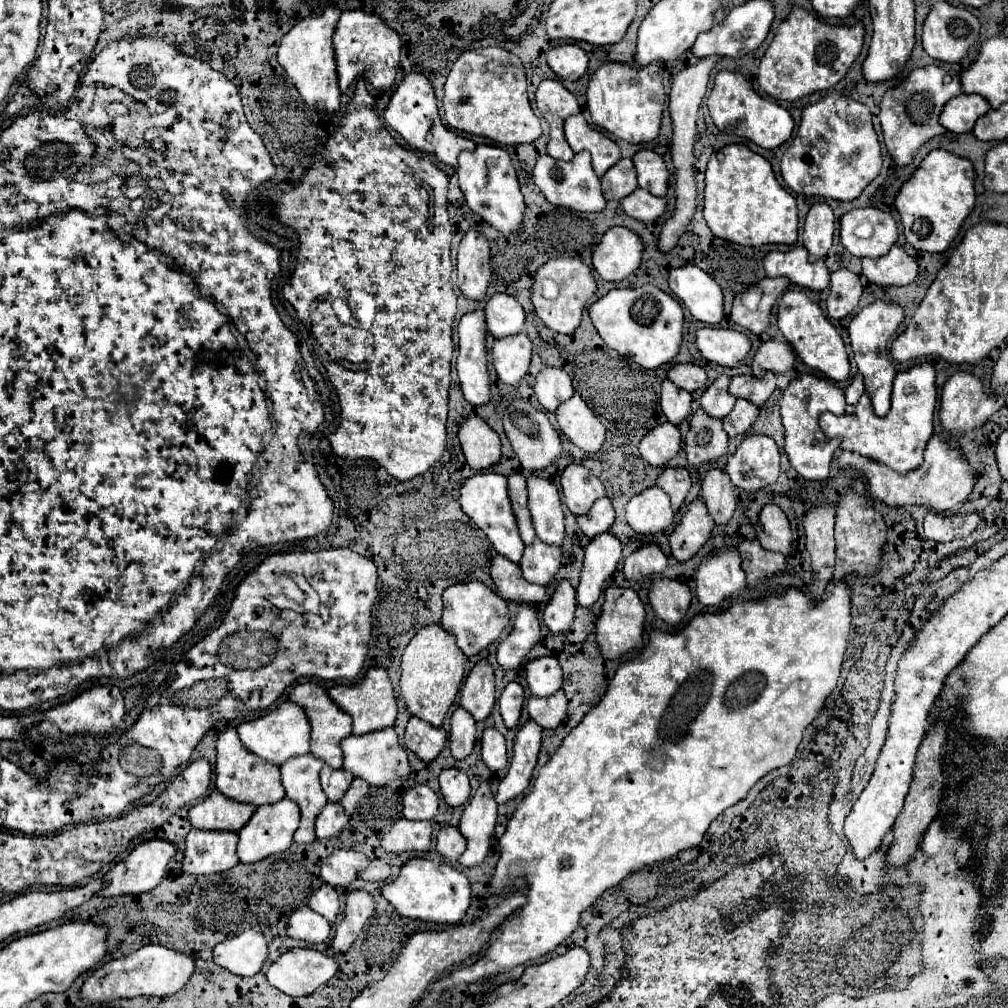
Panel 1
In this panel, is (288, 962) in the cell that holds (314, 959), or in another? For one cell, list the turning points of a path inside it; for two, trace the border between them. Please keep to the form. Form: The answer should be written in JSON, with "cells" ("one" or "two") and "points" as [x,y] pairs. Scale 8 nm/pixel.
{"cells":"one","points":[[302,958]]}

